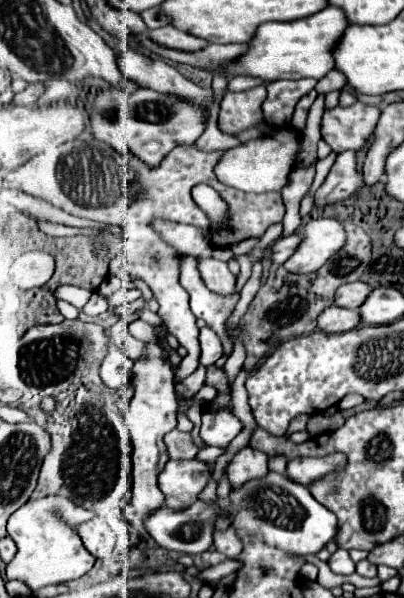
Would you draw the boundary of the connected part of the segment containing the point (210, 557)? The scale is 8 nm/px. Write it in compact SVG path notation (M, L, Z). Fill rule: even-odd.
M212 546L208 551L202 553L202 558L201 555L199 555L194 556L193 559L194 559L194 566L197 569L201 570L201 564L202 569L205 569L225 561L226 557L220 552L217 552L216 548Z

